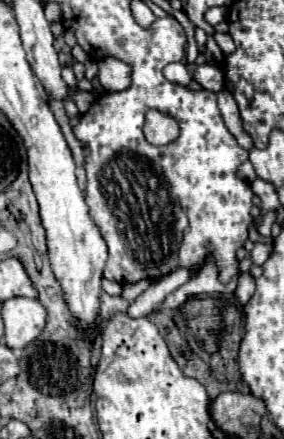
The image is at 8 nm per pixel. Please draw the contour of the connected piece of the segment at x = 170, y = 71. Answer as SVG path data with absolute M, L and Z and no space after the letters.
M180 61L180 63L170 63L164 67L164 77L176 85L188 85L192 81L192 75L190 71L186 69L186 65Z

